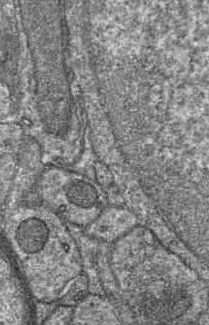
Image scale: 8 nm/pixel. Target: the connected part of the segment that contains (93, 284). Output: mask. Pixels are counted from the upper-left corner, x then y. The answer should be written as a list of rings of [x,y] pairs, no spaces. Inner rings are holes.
[[[65,221],[65,226],[74,239],[82,260],[82,273],[88,278],[88,293],[106,296],[106,292],[99,279],[96,269],[96,256],[98,254],[110,255],[112,243],[90,237],[85,228]]]

